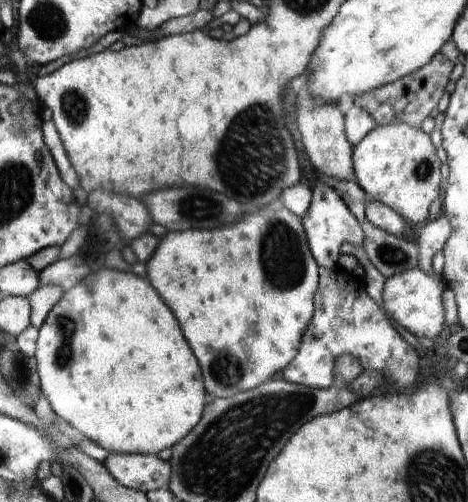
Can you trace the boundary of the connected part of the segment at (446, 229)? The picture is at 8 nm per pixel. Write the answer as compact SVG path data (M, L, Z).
M441 213L433 221L425 221L423 225L415 228L413 236L420 247L420 269L428 275L434 275L432 260L437 251L441 251L452 233L449 218Z

